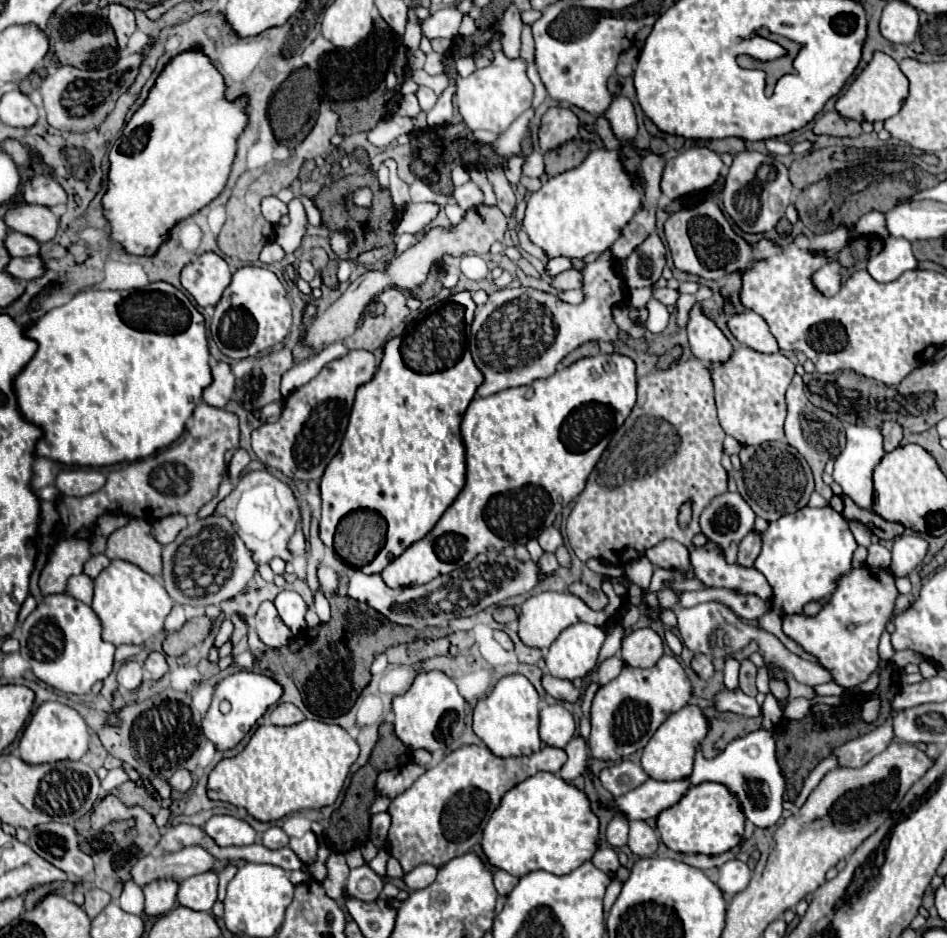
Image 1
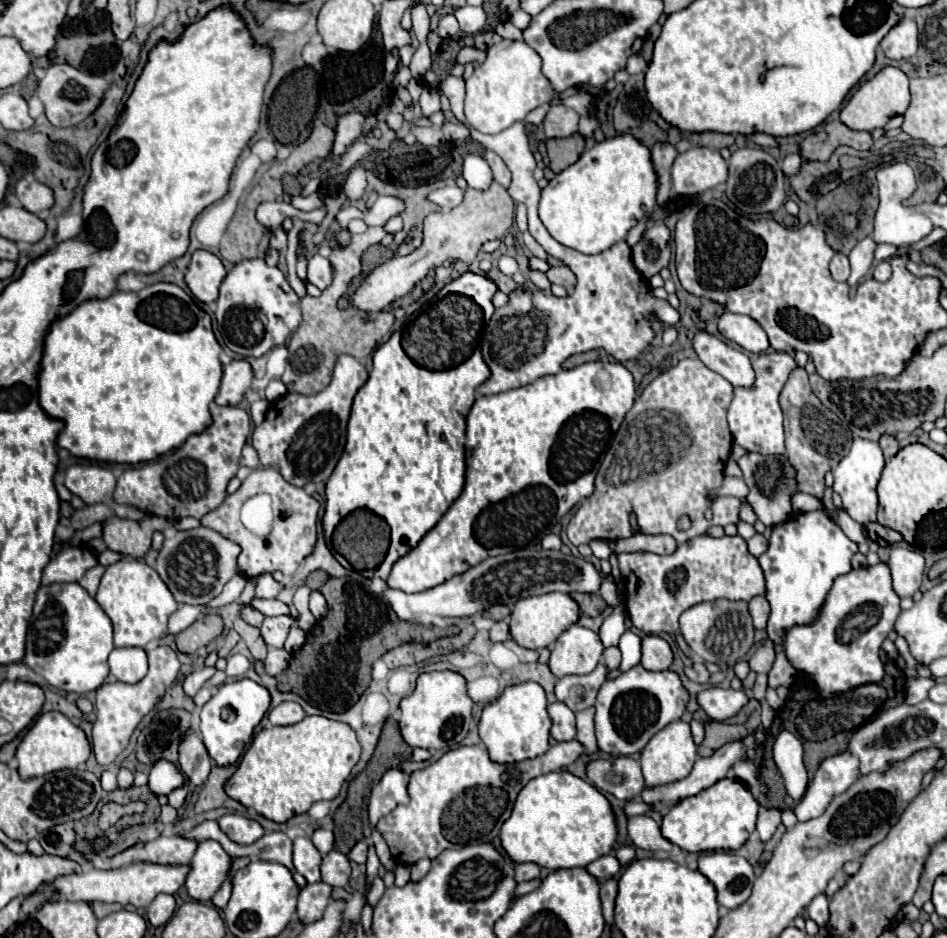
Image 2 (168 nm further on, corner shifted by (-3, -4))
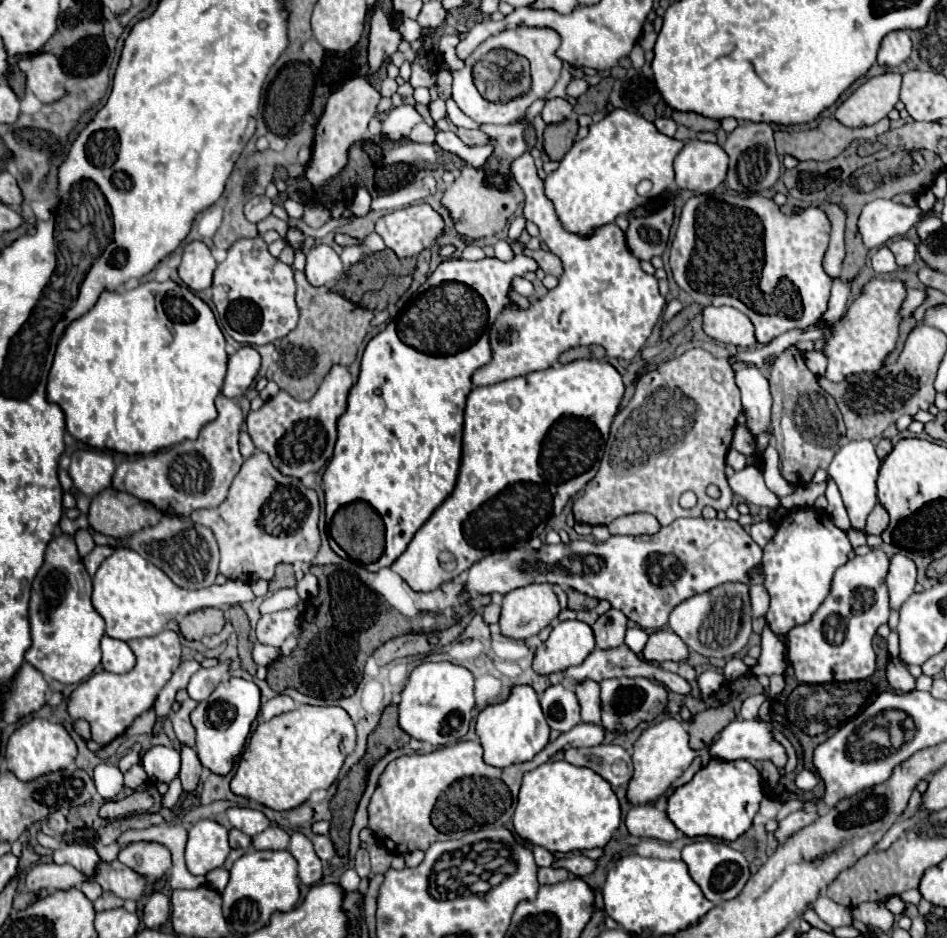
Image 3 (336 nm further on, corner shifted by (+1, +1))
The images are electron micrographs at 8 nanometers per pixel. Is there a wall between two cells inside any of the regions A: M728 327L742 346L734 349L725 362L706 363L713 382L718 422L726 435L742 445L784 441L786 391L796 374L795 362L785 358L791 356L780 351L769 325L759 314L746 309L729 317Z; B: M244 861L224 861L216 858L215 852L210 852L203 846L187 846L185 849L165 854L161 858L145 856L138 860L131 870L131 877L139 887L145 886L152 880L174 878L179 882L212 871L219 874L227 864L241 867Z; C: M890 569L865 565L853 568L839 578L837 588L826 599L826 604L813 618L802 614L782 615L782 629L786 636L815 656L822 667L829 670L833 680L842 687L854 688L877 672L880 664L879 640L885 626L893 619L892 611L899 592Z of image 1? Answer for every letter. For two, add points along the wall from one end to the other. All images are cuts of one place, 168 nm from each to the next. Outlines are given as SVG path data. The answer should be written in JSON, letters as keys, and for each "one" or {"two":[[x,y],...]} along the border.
{"A":{"two":[[742,345],[748,345],[763,353],[780,352]]},"B":"one","C":"one"}

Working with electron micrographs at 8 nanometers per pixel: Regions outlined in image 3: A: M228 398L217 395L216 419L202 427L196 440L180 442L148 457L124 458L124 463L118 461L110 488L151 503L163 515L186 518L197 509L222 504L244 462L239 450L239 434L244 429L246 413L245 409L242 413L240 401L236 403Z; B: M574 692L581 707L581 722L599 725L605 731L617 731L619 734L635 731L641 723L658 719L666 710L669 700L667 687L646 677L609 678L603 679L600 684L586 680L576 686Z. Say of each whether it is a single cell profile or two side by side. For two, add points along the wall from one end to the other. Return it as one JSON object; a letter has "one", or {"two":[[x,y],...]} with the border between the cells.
{"A":"one","B":{"two":[[599,684],[600,705],[601,725]]}}

